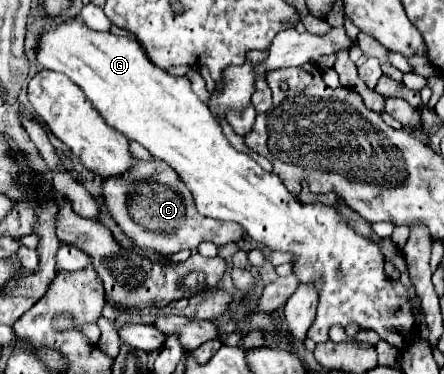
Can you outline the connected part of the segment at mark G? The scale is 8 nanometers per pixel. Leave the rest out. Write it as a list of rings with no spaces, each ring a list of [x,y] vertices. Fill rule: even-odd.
[[[50,20],[50,30],[44,30],[38,46],[38,62],[42,68],[56,70],[66,74],[72,82],[76,82],[88,100],[92,100],[94,108],[104,116],[108,124],[116,130],[124,132],[128,140],[136,140],[142,144],[152,156],[164,160],[168,166],[176,170],[180,180],[188,186],[194,196],[196,208],[202,216],[214,220],[230,220],[244,228],[244,232],[258,244],[288,252],[292,256],[292,272],[296,274],[300,284],[314,284],[318,290],[318,312],[312,328],[308,330],[308,338],[314,342],[324,342],[328,338],[328,330],[332,324],[346,326],[350,322],[358,324],[364,330],[374,330],[380,340],[402,350],[404,342],[412,342],[416,338],[416,318],[414,318],[414,302],[408,290],[400,280],[390,280],[384,272],[384,256],[378,244],[354,232],[346,220],[338,212],[338,204],[302,204],[298,202],[280,182],[274,172],[266,172],[256,160],[248,154],[238,152],[230,146],[228,138],[222,132],[220,122],[212,116],[208,104],[204,104],[192,90],[188,78],[174,78],[142,52],[140,44],[132,38],[116,36],[110,32],[90,30],[80,20]]]

